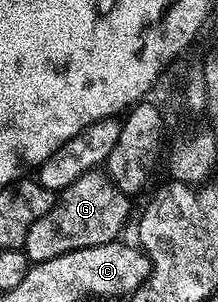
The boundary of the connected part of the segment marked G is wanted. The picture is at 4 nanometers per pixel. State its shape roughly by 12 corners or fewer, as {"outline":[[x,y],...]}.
{"outline":[[79,175],[27,231],[30,262],[122,236],[130,198]]}

